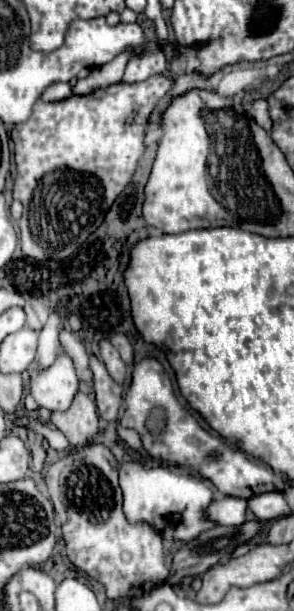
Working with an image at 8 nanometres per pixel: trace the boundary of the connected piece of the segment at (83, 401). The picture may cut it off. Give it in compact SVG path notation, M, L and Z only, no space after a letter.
M78 392L68 410L52 412L50 422L68 438L72 446L88 444L88 440L98 432L96 402L84 392Z

